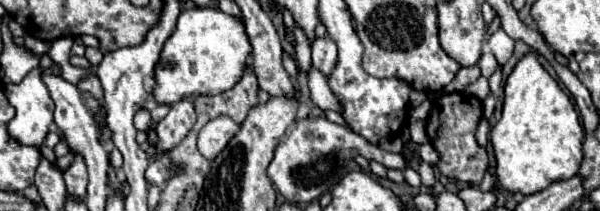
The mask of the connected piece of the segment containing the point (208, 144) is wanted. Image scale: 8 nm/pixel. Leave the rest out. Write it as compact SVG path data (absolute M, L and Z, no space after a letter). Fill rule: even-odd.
M219 116L207 122L199 132L199 152L205 158L213 160L217 154L221 154L221 150L225 150L225 146L237 134L237 130L239 126L227 116Z

